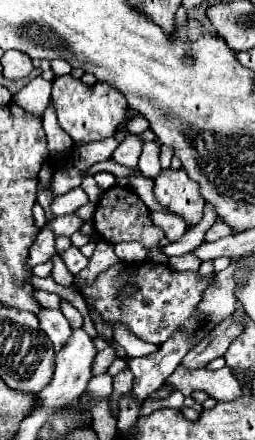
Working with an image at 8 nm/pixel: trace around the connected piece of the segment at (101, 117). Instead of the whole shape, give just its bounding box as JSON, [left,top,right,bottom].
[51,74,127,144]

